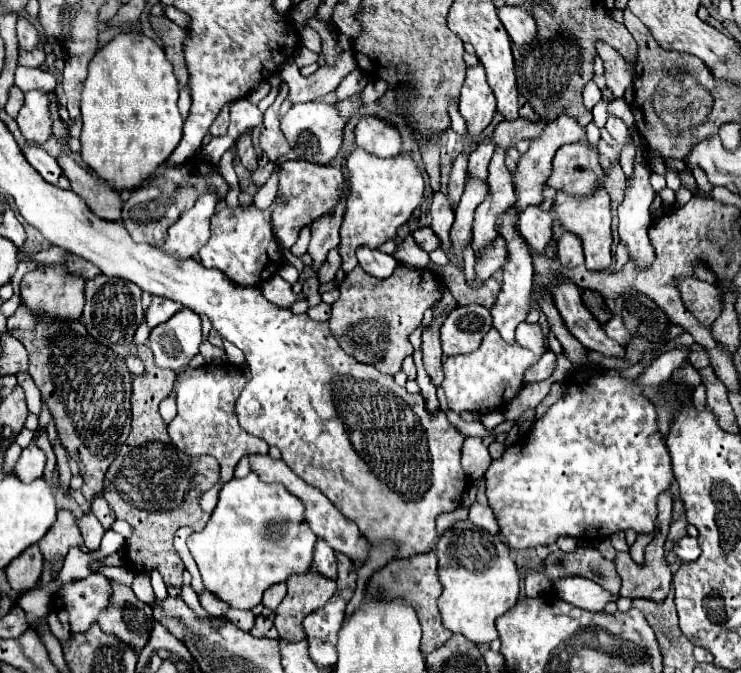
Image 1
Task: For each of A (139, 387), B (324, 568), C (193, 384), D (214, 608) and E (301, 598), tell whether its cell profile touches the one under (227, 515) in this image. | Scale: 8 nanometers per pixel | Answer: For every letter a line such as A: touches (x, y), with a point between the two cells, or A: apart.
A: touches (205, 524)
B: touches (313, 552)
C: touches (219, 492)
D: touches (218, 598)
E: touches (296, 572)

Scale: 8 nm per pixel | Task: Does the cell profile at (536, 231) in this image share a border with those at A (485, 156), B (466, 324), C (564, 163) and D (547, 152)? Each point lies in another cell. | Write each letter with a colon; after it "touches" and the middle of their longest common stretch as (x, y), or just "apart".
A: apart
B: apart
C: apart
D: touches (527, 206)

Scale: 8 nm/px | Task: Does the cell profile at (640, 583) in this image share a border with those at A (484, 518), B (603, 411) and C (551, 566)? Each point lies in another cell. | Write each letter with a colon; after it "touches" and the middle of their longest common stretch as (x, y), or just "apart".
A: apart
B: touches (657, 508)
C: touches (619, 577)

